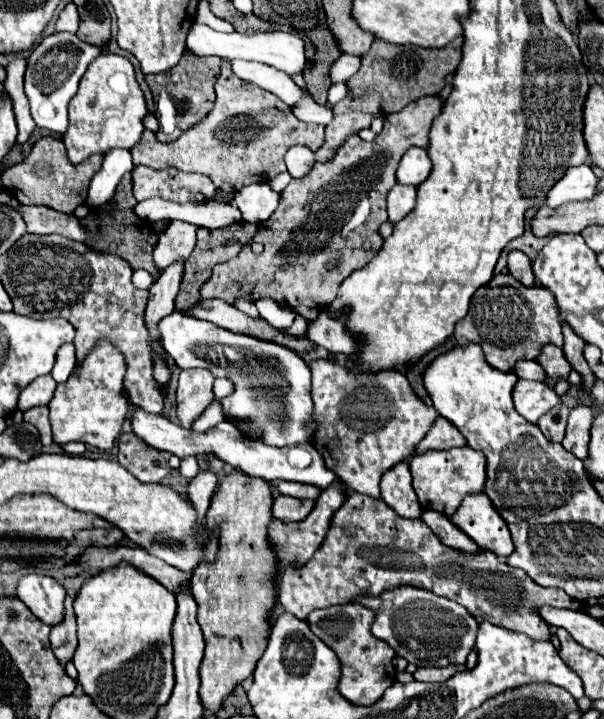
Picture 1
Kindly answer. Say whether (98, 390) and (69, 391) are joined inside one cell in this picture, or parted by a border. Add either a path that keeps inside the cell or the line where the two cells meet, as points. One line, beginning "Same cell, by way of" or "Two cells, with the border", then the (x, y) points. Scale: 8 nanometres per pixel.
Same cell, by way of (81, 397)

